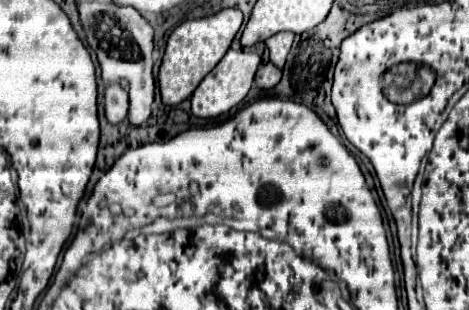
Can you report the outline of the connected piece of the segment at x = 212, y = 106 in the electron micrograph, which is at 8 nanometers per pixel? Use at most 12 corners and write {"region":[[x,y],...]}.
{"region":[[232,51],[192,93],[196,117],[216,117],[248,95],[260,63]]}

